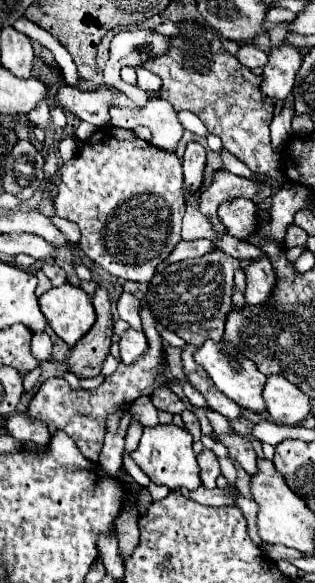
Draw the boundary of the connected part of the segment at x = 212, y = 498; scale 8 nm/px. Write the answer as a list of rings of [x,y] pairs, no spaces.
[[[198,486],[196,490],[182,490],[182,494],[194,502],[200,502],[200,504],[206,504],[206,506],[224,506],[224,504],[232,504],[234,502],[234,496],[230,494],[230,490],[226,488],[224,494],[222,494],[222,488],[214,488],[214,490],[208,490],[204,486]]]

